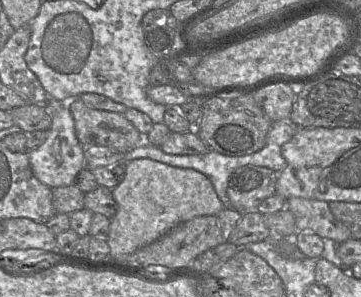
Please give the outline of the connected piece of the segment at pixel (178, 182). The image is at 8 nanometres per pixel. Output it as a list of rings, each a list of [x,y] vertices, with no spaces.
[[[148,158],[127,162],[124,178],[112,189],[112,196],[117,210],[110,221],[107,243],[110,257],[120,260],[186,221],[201,216],[217,216],[224,209],[213,184],[204,174]]]

